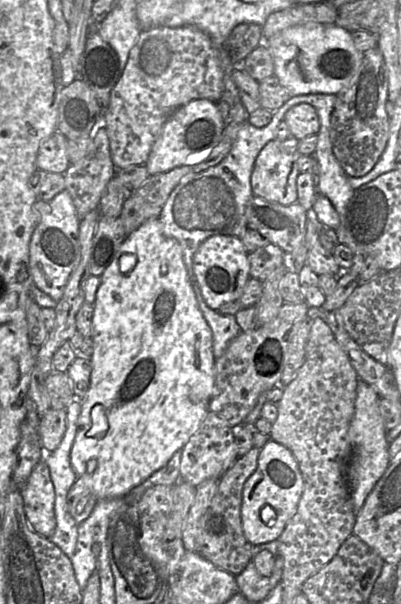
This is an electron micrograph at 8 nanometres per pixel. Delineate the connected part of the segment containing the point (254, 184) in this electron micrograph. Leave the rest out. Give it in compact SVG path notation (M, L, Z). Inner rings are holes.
M269 141L258 154L251 175L251 187L255 196L269 202L290 205L297 202L298 153L288 153L280 145L280 141Z

